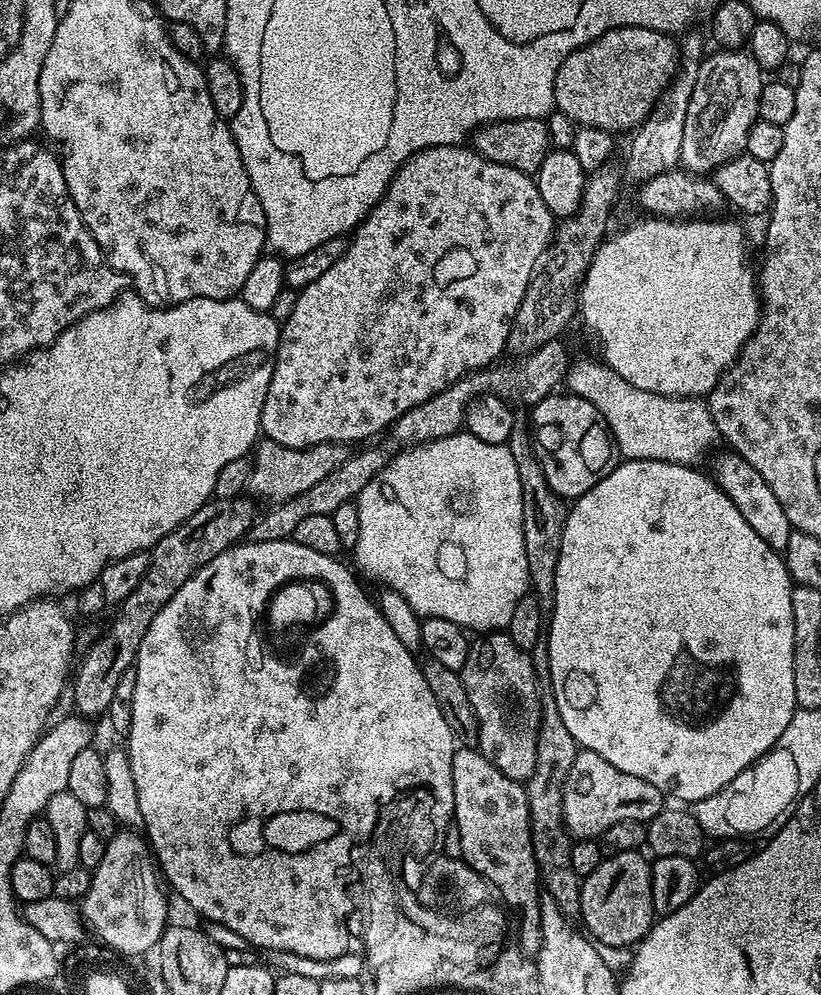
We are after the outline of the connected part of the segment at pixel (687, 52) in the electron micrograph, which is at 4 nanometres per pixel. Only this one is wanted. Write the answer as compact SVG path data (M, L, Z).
M688 30L679 37L680 63L673 76L668 91L664 93L651 116L631 133L632 145L628 148L628 161L622 164L623 171L635 182L643 182L654 178L654 174L673 171L680 164L682 150L682 126L686 122L686 106L690 102L690 94L694 94L694 82L698 78L700 61L706 55L704 40L698 33Z

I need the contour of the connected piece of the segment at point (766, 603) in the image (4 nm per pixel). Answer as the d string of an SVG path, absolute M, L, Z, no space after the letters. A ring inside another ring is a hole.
M624 460L617 463L616 469L606 478L598 481L586 494L575 497L573 504L576 505L571 505L567 509L561 553L558 554L557 576L554 578L550 619L546 624L549 674L551 676L550 692L554 695L557 708L562 714L562 722L566 722L566 730L570 730L577 745L583 751L593 752L606 758L606 762L610 762L610 766L614 766L626 774L634 774L634 778L642 778L646 782L650 782L650 786L658 786L658 790L669 797L677 796L680 799L677 801L680 802L695 802L702 798L710 798L710 794L718 794L718 790L722 790L727 784L734 782L734 778L738 778L738 774L742 774L742 770L749 768L755 760L766 755L775 746L778 738L782 738L782 730L786 730L786 726L790 726L790 718L798 710L794 694L794 614L792 613L794 581L788 574L788 567L784 565L783 555L775 552L769 544L762 542L762 538L758 538L758 534L754 534L754 530L750 530L746 518L742 518L742 514L738 514L738 506L734 506L734 502L719 488L711 475L705 474L703 476L702 473L696 471L700 470L687 464L667 464L657 460Z

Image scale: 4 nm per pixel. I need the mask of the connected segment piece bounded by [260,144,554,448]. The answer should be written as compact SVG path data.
M447 144L415 152L396 171L384 197L378 201L376 207L356 225L346 254L342 254L342 258L338 258L338 262L334 262L334 266L330 266L330 270L326 270L322 278L297 291L294 312L280 329L274 374L270 378L260 415L261 433L267 439L291 448L309 448L322 442L364 440L367 436L378 435L383 428L384 431L391 429L396 419L406 414L406 410L426 402L434 394L446 390L456 380L487 369L493 362L499 361L500 352L505 351L515 312L522 305L523 295L526 294L528 283L538 265L545 259L552 243L553 231L554 218L550 210L546 210L546 202L542 202L542 194L538 194L536 181L529 173L502 166L498 162L490 162L468 146Z

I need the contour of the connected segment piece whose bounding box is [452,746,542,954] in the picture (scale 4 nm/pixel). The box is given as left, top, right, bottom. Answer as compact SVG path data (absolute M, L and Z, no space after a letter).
M457 747L452 763L454 782L454 824L461 839L461 857L484 877L501 901L520 911L519 949L525 954L540 950L540 871L534 858L530 834L530 806L525 785L506 778L494 762L480 753L479 747Z

